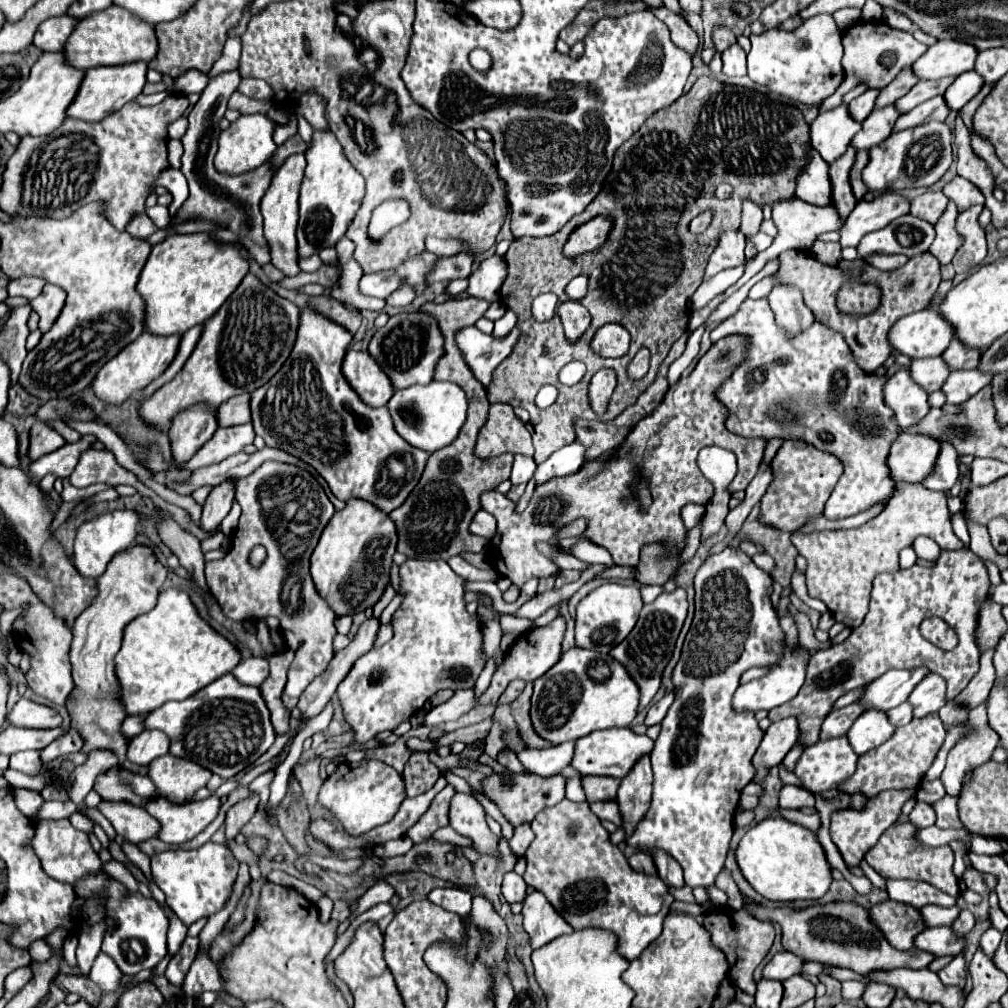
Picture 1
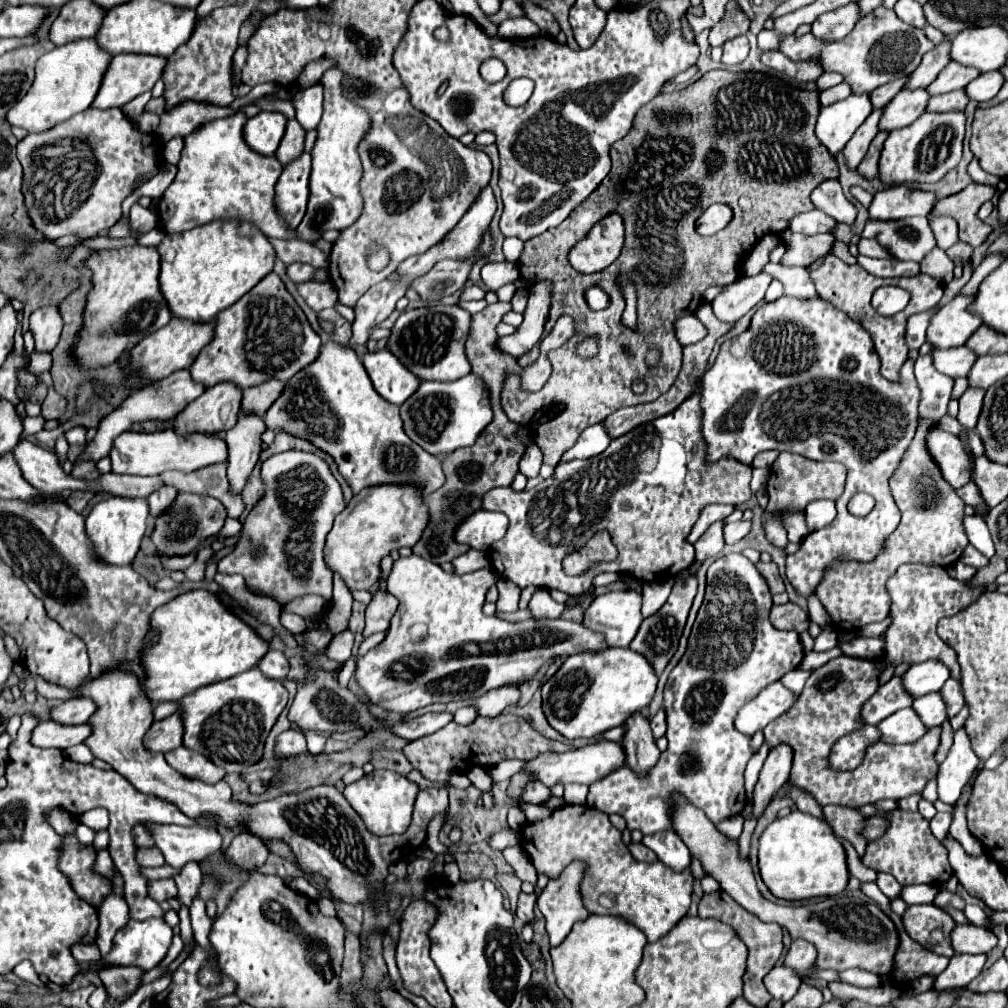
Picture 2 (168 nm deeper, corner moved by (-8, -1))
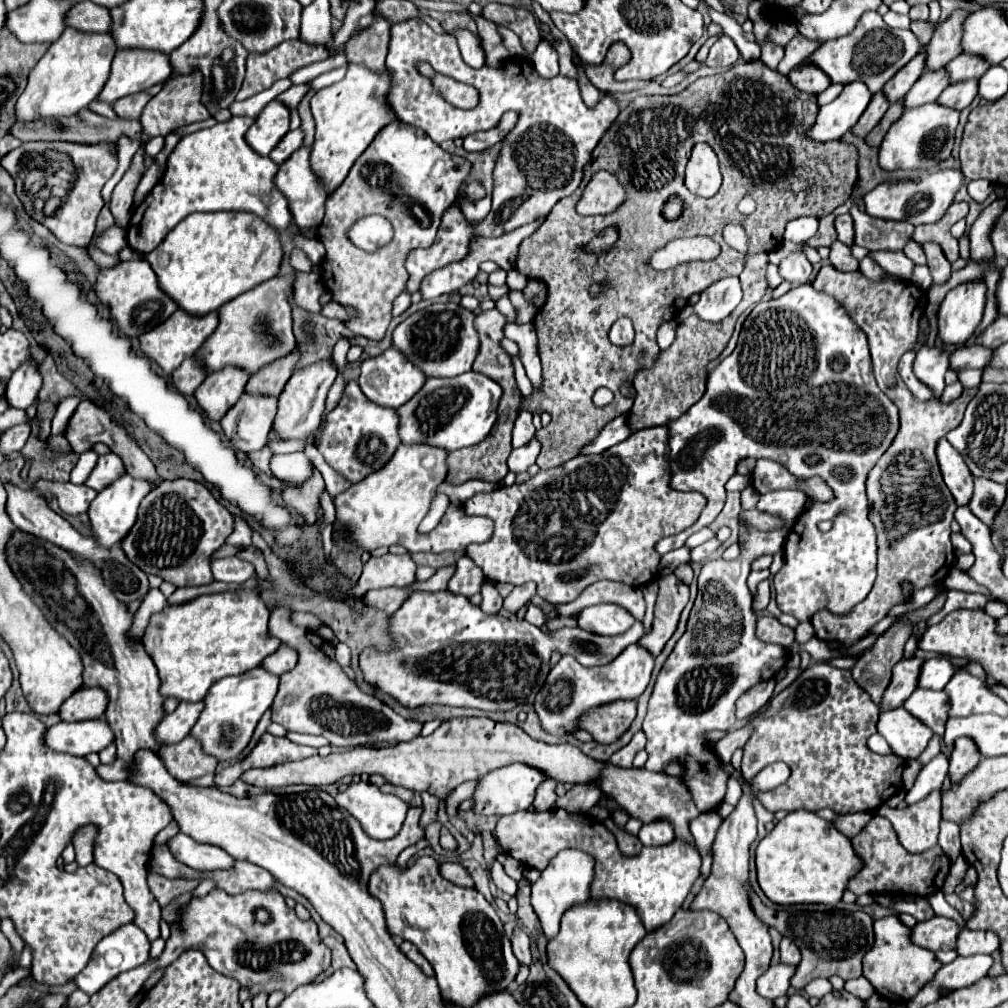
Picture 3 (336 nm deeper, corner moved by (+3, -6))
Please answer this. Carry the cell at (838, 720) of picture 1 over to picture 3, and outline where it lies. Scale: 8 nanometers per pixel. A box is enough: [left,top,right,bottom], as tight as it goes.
[880,657,922,711]

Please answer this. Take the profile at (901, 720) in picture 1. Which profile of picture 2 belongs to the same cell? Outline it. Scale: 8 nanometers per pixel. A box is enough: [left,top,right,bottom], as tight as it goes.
[913,692,949,728]

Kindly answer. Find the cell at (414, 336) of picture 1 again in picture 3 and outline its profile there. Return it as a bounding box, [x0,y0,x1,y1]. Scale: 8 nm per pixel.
[392,303,478,377]

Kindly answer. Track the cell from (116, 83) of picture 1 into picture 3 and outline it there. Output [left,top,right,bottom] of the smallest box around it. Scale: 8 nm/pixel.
[98,49,170,103]

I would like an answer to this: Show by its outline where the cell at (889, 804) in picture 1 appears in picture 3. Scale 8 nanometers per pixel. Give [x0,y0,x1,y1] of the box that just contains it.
[864,915,942,1001]

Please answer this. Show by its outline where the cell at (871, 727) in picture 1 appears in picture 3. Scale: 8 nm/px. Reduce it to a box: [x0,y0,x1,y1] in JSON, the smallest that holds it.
[878,707,932,759]

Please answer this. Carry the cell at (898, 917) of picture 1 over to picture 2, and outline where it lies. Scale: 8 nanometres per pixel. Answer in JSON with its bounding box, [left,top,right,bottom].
[903,904,955,958]

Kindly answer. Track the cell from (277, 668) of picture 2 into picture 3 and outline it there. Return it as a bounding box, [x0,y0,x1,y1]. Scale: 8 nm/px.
[262,645,296,675]

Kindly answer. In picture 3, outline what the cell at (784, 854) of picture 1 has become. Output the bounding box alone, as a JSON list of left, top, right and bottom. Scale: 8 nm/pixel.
[756,811,862,905]

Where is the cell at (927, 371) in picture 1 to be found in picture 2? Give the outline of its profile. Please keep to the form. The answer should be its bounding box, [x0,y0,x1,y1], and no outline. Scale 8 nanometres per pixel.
[933,346,977,378]

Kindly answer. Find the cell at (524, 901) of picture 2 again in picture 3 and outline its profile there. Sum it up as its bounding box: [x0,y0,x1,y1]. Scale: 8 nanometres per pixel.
[512,927,530,965]

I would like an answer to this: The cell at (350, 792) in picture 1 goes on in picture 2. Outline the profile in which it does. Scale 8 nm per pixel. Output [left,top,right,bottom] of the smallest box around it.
[343,770,419,836]

